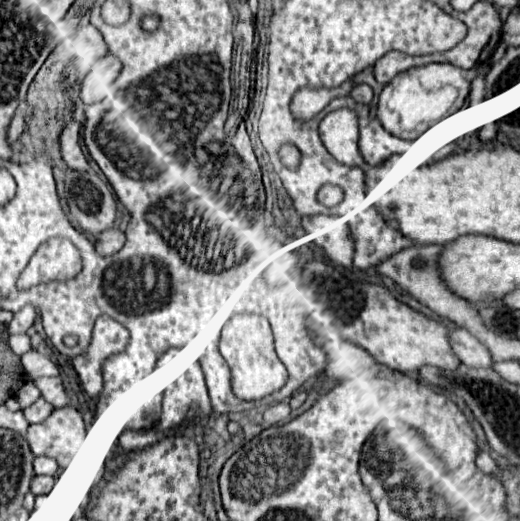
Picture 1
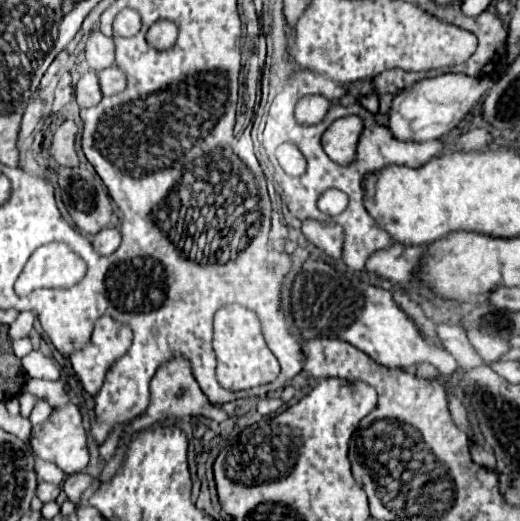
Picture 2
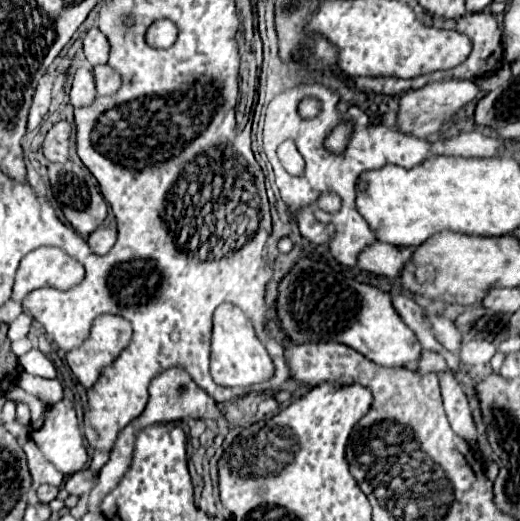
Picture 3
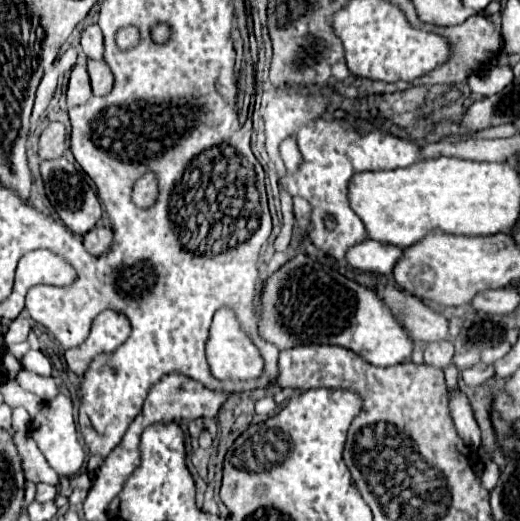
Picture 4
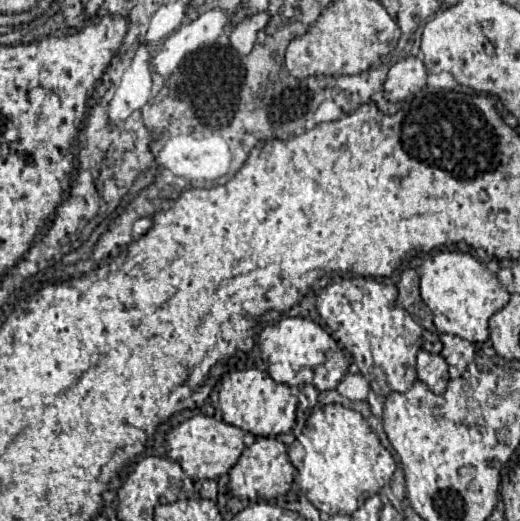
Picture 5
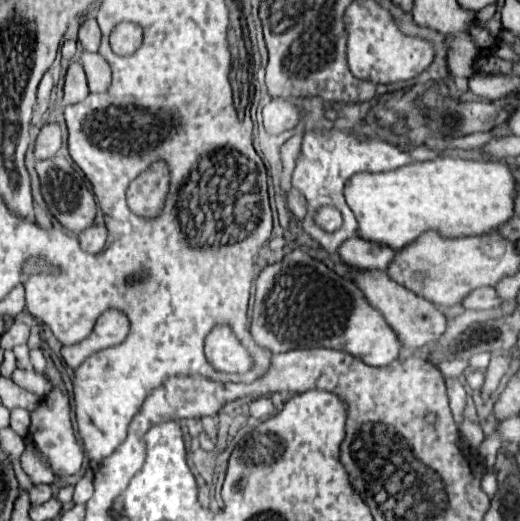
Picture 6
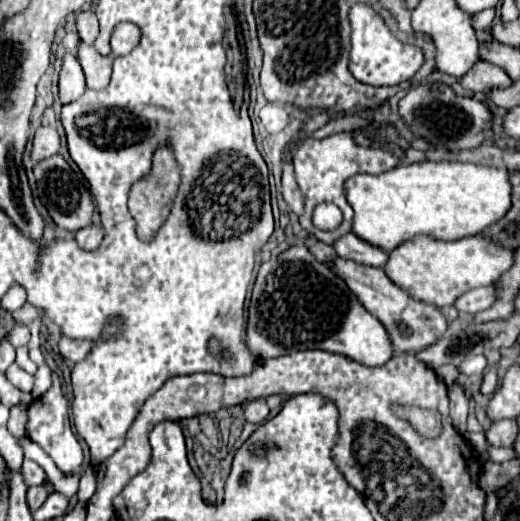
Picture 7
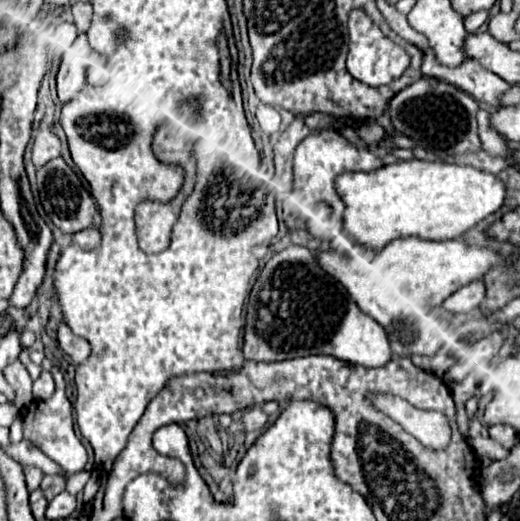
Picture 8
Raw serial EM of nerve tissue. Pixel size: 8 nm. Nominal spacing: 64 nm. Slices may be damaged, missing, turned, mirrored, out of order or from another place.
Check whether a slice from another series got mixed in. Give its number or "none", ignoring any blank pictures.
5

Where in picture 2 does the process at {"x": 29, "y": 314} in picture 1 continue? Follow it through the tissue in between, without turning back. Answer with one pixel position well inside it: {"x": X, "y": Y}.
{"x": 20, "y": 328}

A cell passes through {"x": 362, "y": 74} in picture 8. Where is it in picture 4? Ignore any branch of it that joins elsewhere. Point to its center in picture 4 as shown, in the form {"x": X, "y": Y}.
{"x": 380, "y": 43}

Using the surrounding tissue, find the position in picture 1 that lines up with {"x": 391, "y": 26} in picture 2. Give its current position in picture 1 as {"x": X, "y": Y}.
{"x": 382, "y": 16}

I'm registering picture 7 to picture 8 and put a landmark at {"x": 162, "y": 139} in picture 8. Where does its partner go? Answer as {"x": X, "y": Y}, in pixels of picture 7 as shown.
{"x": 158, "y": 137}

